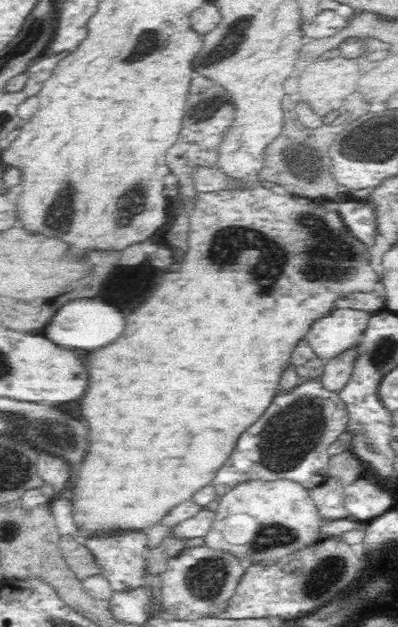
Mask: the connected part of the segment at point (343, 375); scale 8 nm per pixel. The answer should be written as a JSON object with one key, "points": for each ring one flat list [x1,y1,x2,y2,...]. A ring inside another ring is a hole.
{"points":[[359,343,350,347,340,355,325,360,322,384,332,391,340,391,346,387,354,371,355,361,359,354]]}

